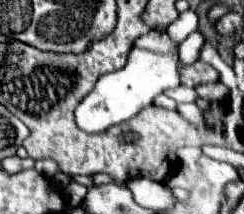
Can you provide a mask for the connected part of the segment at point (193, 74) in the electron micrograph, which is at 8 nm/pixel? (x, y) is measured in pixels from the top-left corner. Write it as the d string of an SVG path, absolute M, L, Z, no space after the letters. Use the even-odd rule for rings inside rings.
M180 62L178 64L178 72L180 72L180 82L184 86L190 86L190 88L220 80L220 74L212 66L204 64L204 62L194 62L194 64Z

